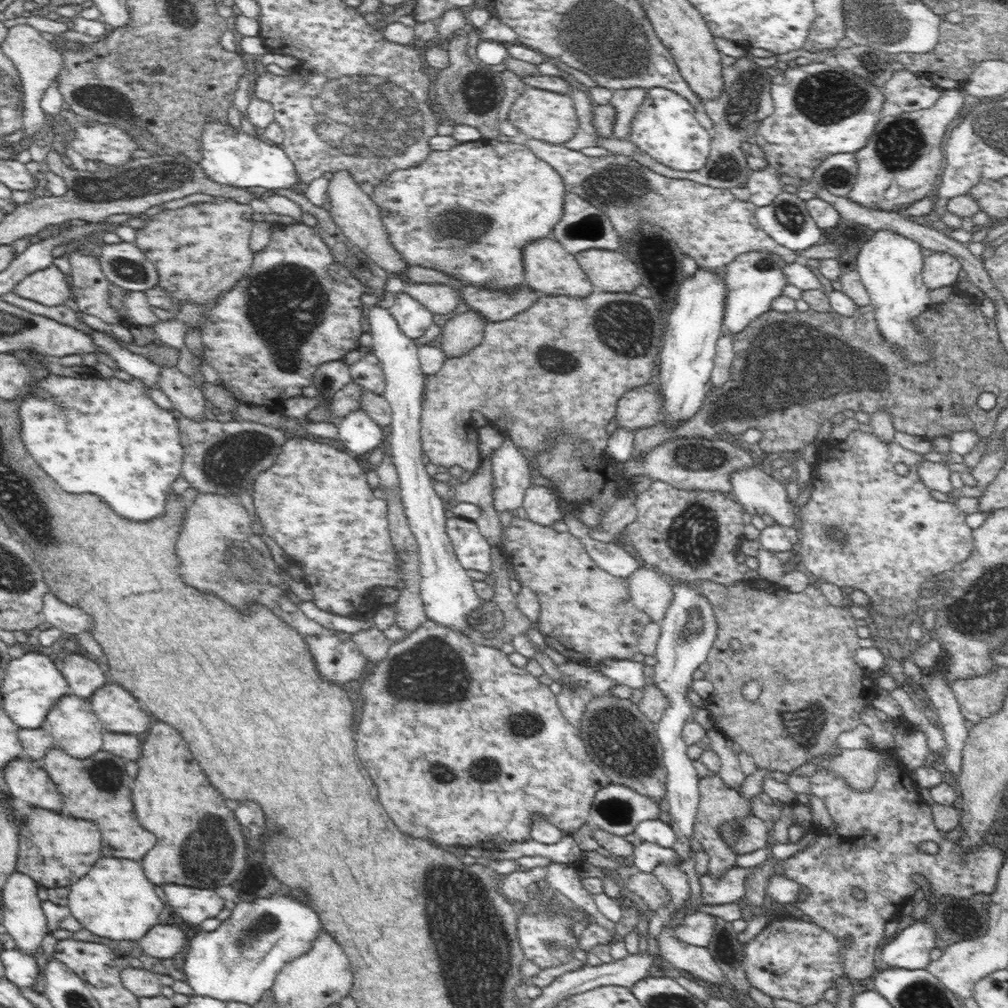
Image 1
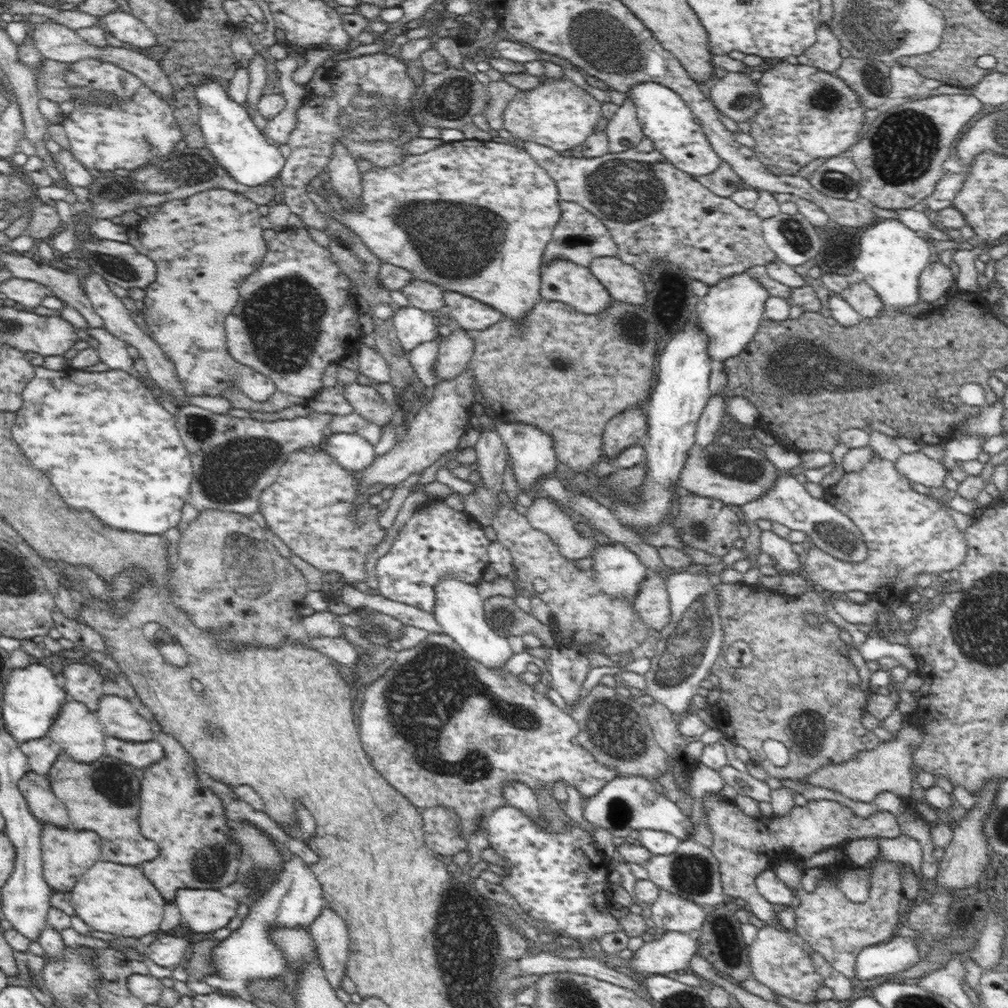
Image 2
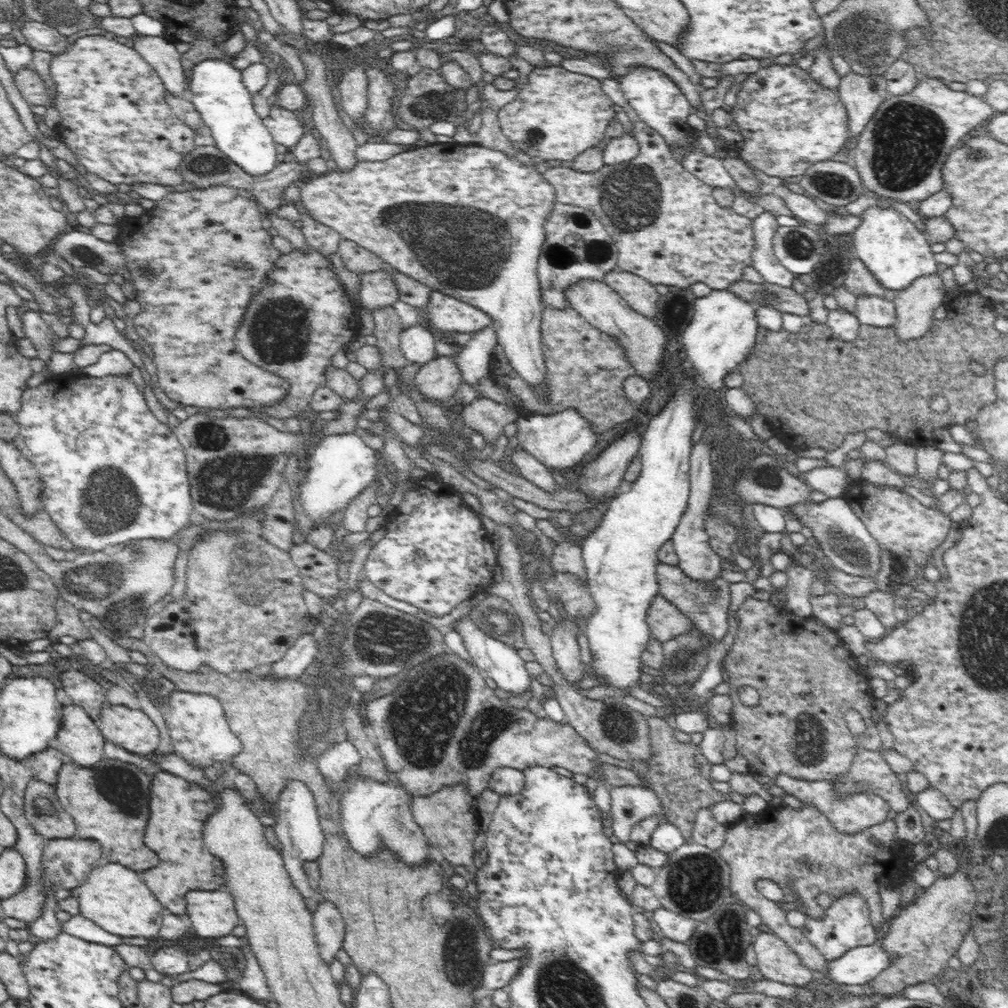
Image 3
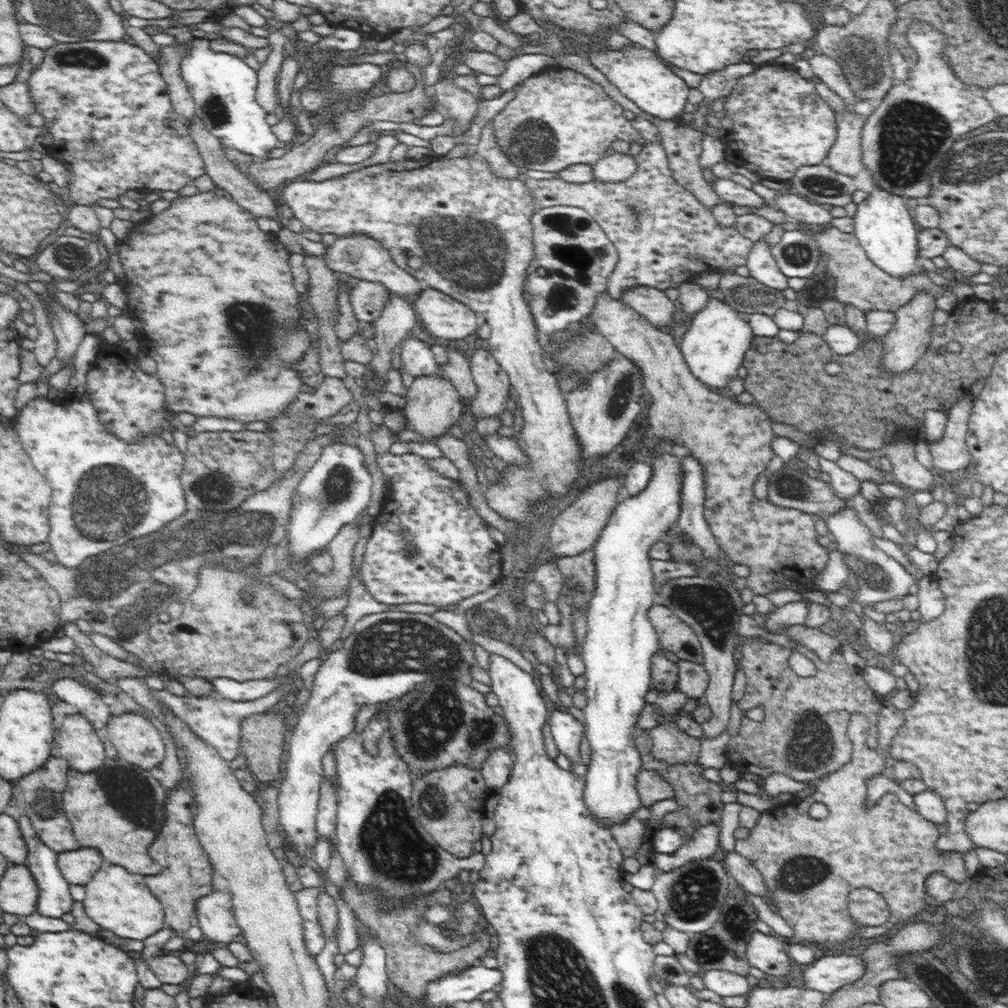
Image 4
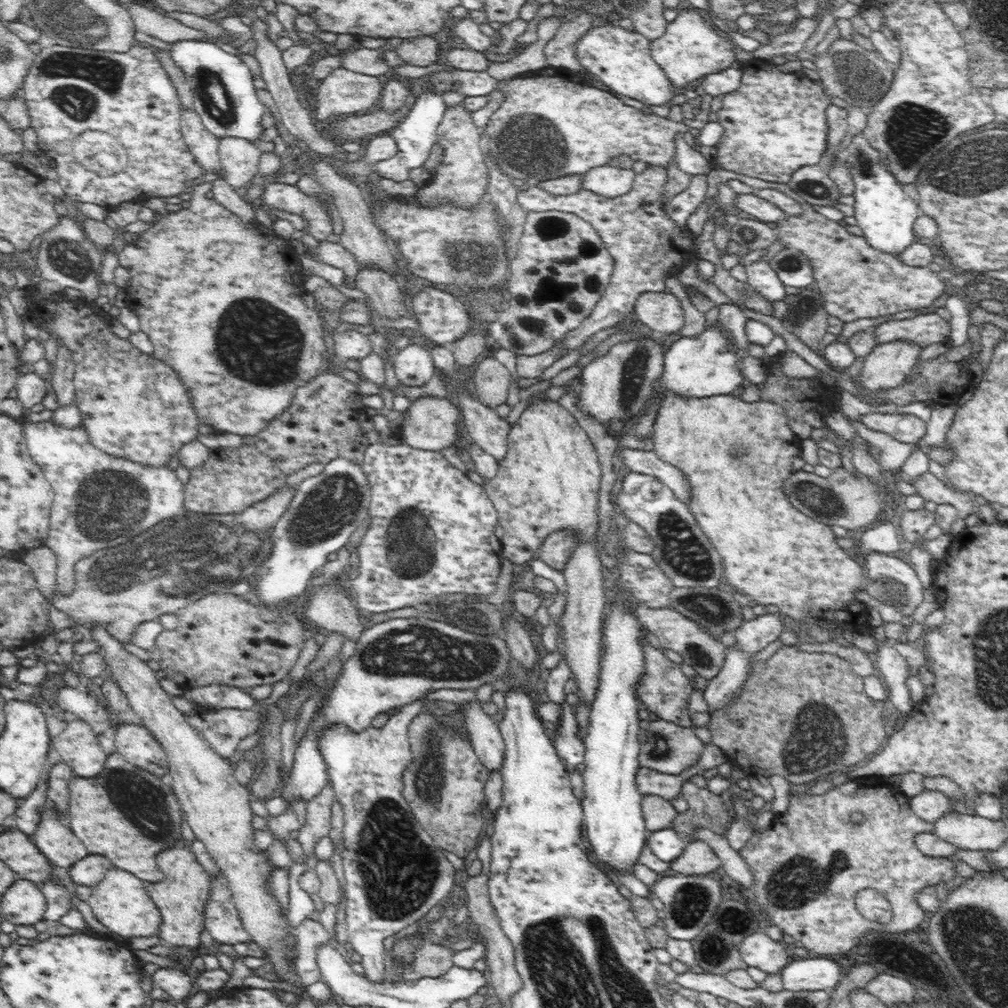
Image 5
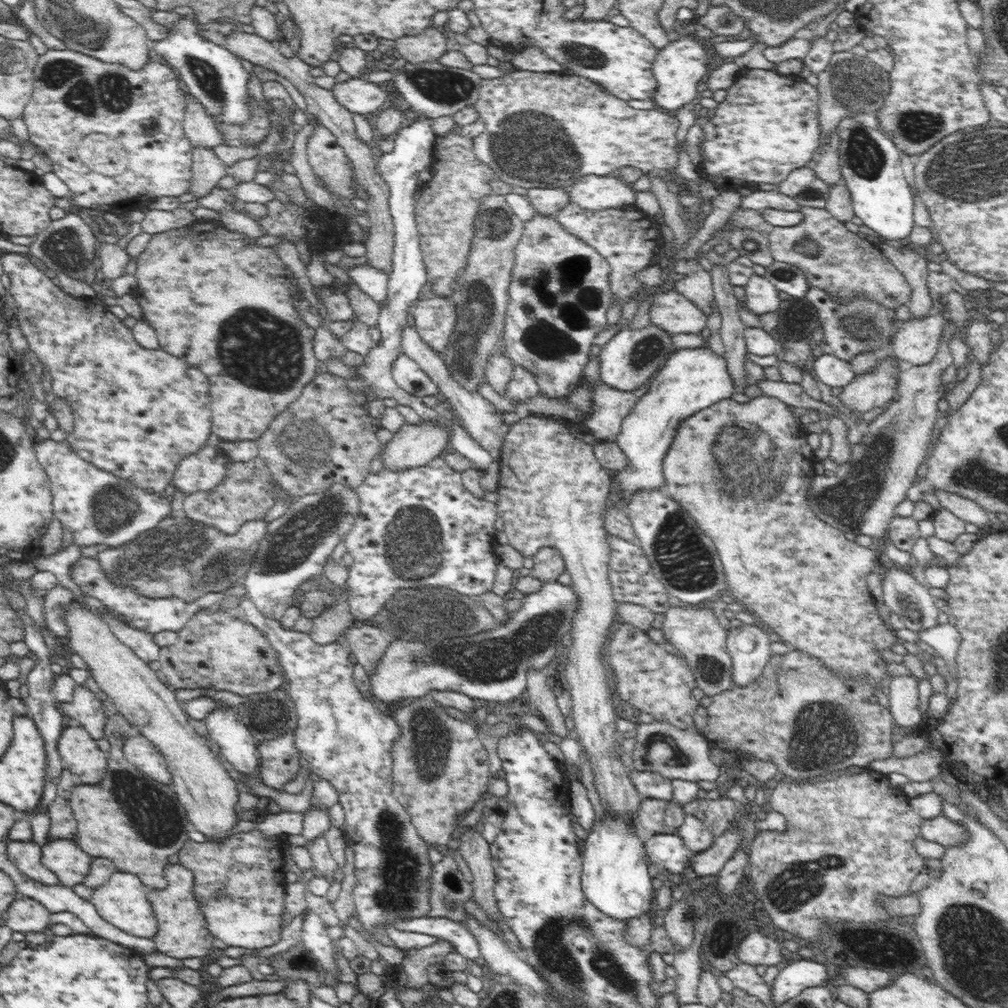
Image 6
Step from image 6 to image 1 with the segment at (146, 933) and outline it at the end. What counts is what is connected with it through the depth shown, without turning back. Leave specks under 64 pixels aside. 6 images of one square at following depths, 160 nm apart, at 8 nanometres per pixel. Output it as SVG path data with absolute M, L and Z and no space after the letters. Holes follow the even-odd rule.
M101 856L70 889L67 907L86 930L110 940L136 940L158 924L164 902L134 860Z

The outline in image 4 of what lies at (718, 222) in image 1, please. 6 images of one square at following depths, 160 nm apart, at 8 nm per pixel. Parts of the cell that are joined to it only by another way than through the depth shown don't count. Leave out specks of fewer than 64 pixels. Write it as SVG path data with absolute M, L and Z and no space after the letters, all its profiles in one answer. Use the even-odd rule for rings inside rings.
M636 116L631 120L631 124L643 138L642 150L636 157L637 169L632 176L620 182L610 183L592 179L580 184L566 182L558 177L527 177L526 185L530 189L530 195L536 199L536 208L573 206L586 210L594 217L594 221L608 235L619 255L616 269L612 271L606 290L607 295L612 296L613 300L622 302L622 292L636 286L656 288L660 291L666 291L668 288L678 289L683 283L692 282L701 272L716 271L722 276L733 274L734 269L746 265L753 242L745 238L734 226L721 226L714 217L713 209L704 206L694 193L678 184L672 176L658 127L652 121Z

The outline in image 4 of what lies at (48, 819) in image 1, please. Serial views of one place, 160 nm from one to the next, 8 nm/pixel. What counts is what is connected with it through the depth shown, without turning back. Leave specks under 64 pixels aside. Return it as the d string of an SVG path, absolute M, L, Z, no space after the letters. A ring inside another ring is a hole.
M81 847L59 852L57 863L63 878L70 884L85 886L105 865L106 860L98 849Z

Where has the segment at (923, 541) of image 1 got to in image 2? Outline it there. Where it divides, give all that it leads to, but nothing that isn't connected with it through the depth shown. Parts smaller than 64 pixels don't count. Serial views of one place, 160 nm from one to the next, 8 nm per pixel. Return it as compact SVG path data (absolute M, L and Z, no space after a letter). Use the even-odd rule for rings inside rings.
M872 455L864 469L859 472L845 472L837 484L825 490L823 500L850 518L862 533L863 542L867 548L867 557L859 563L842 561L820 550L816 545L811 547L808 553L803 554L804 577L810 580L813 587L826 593L862 590L870 598L891 605L893 602L905 601L910 593L910 586L916 586L914 582L916 574L920 572L953 574L953 571L966 558L966 552L968 552L966 537L964 537L964 532L956 527L952 516L946 510L947 503L915 491L912 481L898 472L895 463L879 455Z

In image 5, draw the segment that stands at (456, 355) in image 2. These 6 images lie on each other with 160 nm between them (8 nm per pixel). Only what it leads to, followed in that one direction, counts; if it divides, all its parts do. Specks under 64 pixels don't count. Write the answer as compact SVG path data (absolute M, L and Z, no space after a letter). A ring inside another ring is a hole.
M424 395L413 400L410 403L410 408L403 413L400 440L414 449L438 452L447 446L454 446L460 421L459 408L448 399Z

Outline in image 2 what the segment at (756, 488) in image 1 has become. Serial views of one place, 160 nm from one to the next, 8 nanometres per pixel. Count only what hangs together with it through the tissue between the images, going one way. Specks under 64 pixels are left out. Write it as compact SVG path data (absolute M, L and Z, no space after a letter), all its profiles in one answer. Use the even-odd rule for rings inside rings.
M782 473L776 482L754 502L746 502L738 510L741 517L755 522L760 518L773 520L788 526L790 530L802 530L810 536L813 544L825 553L847 563L859 563L867 557L867 548L859 528L844 513L821 499L814 499L800 483L795 473Z

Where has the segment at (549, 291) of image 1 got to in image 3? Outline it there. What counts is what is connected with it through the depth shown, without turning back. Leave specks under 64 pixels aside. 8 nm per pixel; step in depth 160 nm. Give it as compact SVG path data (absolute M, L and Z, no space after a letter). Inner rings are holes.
M578 280L578 284L566 290L566 301L592 326L614 337L625 348L627 361L633 365L636 375L650 382L656 378L656 373L662 373L665 369L665 364L662 366L666 358L664 356L664 348L666 348L664 332L656 326L652 318L632 310L610 286L598 280Z

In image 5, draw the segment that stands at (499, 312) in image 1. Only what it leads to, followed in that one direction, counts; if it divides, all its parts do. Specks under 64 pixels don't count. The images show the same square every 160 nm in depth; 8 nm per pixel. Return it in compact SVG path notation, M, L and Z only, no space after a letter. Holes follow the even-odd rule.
M426 287L411 302L421 334L436 345L453 343L472 328L465 304L448 292Z

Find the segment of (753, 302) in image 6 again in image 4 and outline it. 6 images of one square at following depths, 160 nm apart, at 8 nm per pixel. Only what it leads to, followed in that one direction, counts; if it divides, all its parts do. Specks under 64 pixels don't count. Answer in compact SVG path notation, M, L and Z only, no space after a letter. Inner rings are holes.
M766 238L753 242L746 264L752 281L773 290L784 291L789 288L788 279L776 263L771 252L771 246Z

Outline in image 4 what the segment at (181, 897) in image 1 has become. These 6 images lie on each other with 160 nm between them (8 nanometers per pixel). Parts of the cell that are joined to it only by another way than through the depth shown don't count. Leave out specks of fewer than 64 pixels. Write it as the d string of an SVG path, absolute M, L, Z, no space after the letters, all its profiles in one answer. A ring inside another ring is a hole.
M212 891L195 902L198 926L206 939L214 942L231 943L241 928L236 922L231 902L231 894L226 891Z

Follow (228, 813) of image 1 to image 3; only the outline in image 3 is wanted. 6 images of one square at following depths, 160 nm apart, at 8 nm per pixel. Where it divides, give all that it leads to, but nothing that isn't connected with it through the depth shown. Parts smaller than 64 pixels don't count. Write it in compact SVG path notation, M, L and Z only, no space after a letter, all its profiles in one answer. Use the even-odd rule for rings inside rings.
M165 771L154 774L151 780L150 818L146 824L144 842L160 856L160 864L150 870L141 871L140 876L161 905L178 916L188 914L185 901L188 891L215 891L225 882L222 861L216 859L203 842L204 822L217 808L217 804L210 800L206 791L199 784ZM196 802L205 802L208 808L196 810Z

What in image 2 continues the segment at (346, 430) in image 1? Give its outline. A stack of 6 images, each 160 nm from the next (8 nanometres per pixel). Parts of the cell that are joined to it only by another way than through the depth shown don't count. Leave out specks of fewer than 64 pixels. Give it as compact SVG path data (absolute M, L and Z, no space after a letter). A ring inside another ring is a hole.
M327 433L324 451L336 459L346 471L356 474L374 462L374 445L356 433Z

